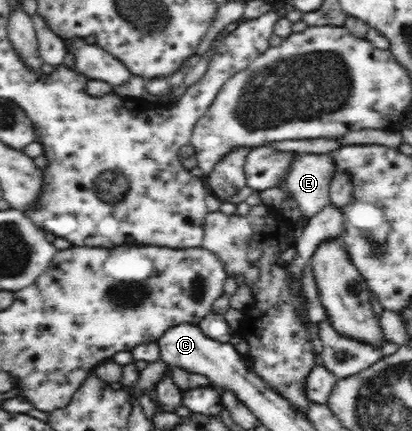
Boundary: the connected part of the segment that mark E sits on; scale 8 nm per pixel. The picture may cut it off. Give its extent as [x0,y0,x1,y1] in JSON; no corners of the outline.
[286,153,336,221]

